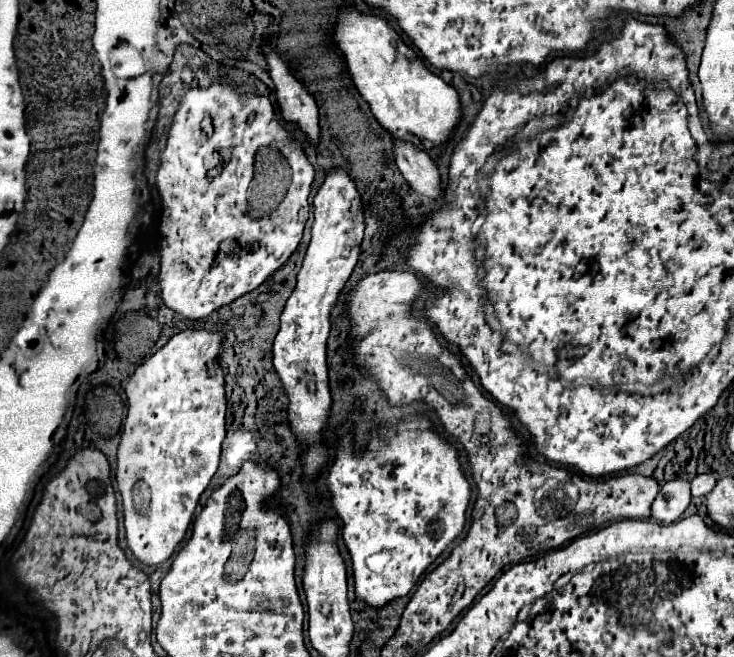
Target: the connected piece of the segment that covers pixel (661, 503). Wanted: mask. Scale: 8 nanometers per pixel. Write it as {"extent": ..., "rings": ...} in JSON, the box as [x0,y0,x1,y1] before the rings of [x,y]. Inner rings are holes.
{"extent":[652,479,690,523],"rings":[[[684,479],[668,481],[652,503],[652,517],[658,523],[674,523],[690,505],[690,483]]]}

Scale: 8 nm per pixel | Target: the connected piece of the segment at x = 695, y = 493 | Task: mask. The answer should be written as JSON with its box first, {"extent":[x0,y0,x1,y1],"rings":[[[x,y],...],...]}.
{"extent":[692,473,716,497],"rings":[[[710,473],[704,475],[696,475],[692,479],[692,497],[706,497],[716,485],[716,477]]]}

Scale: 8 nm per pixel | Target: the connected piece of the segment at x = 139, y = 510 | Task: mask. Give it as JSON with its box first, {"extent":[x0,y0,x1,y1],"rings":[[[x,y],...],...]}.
{"extent":[116,329,226,565],"rings":[[[182,329],[162,349],[150,355],[126,385],[128,417],[118,447],[116,481],[124,499],[124,525],[128,547],[146,565],[164,563],[184,539],[200,495],[214,477],[220,461],[220,445],[226,435],[224,371],[218,363],[222,335],[206,329]]]}

